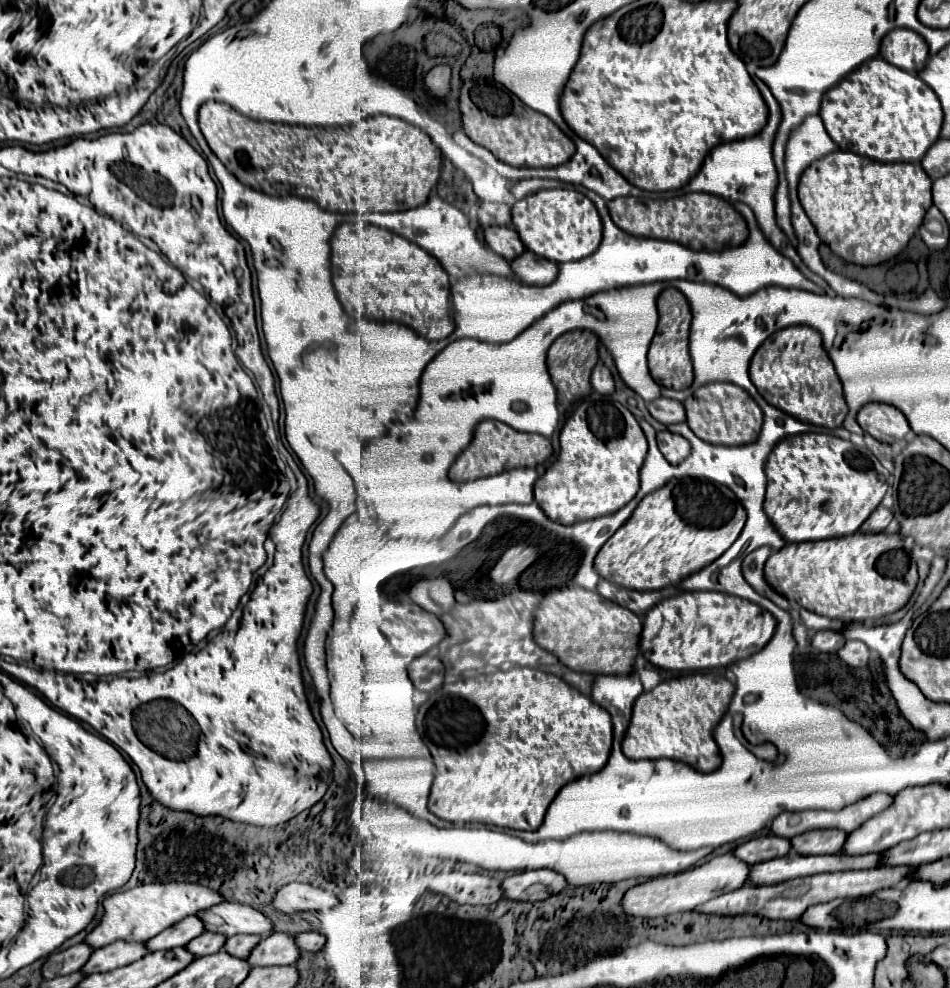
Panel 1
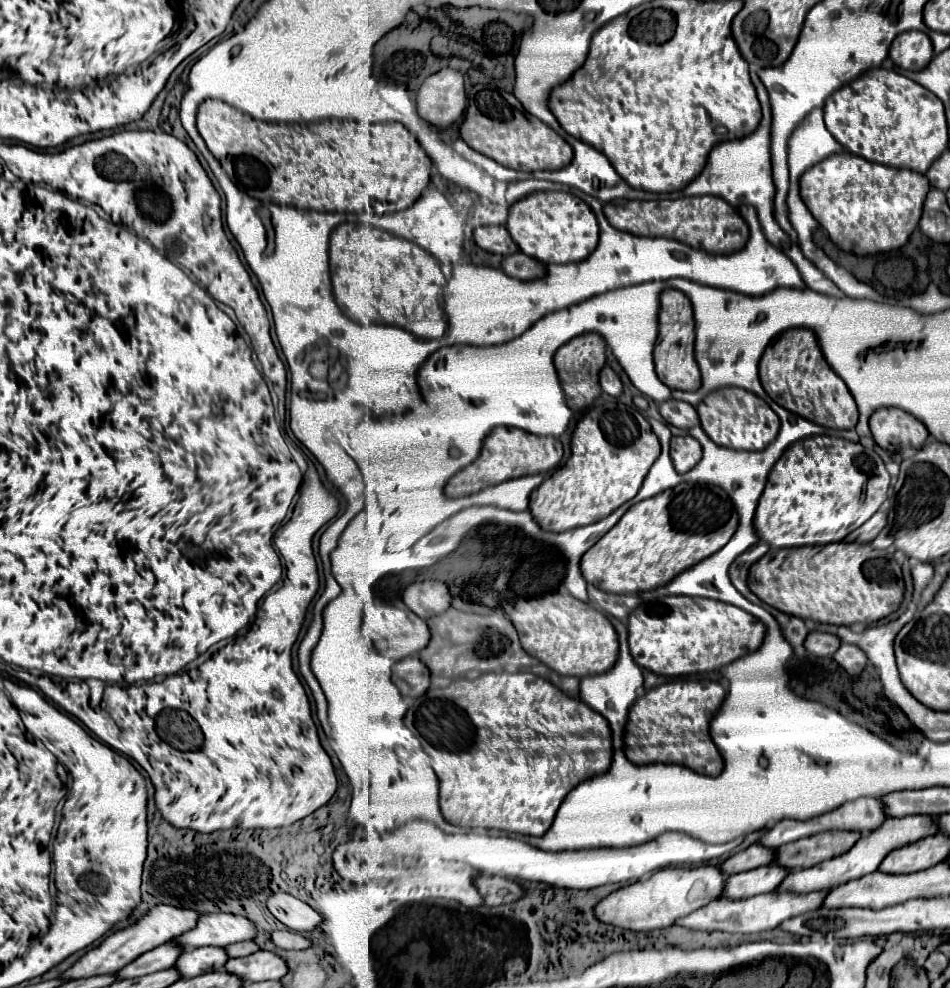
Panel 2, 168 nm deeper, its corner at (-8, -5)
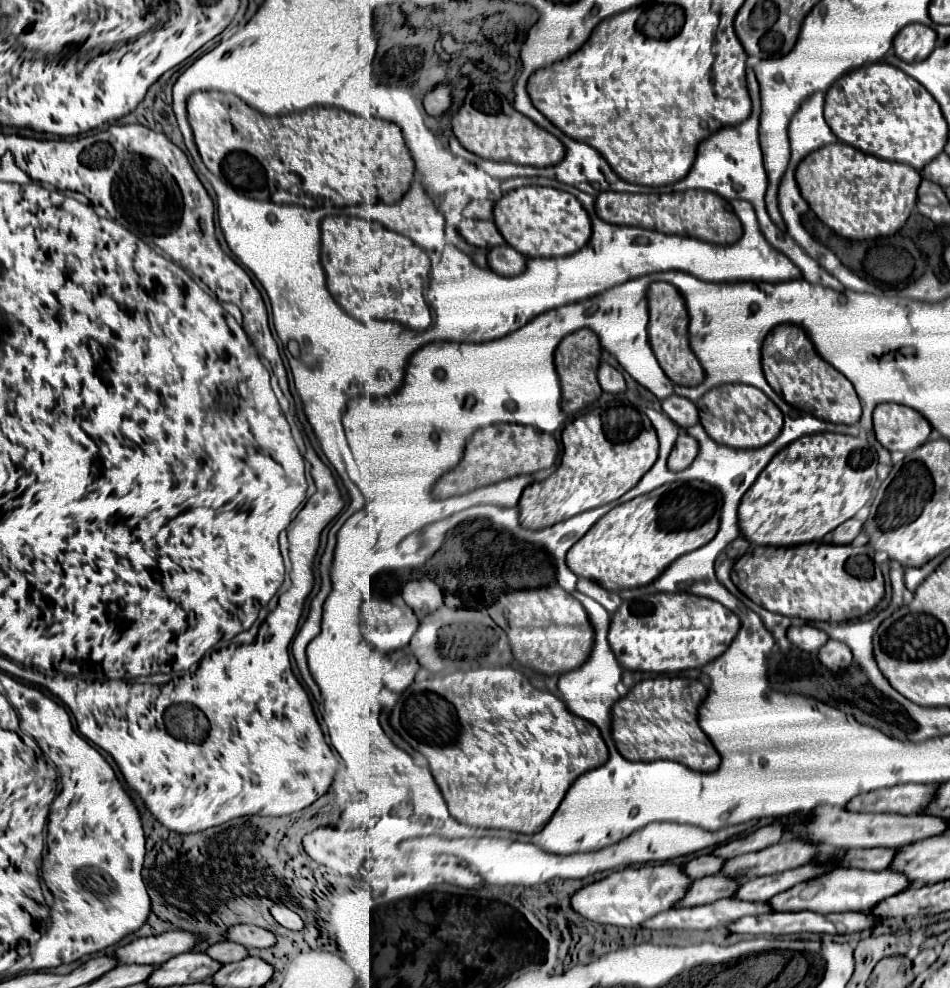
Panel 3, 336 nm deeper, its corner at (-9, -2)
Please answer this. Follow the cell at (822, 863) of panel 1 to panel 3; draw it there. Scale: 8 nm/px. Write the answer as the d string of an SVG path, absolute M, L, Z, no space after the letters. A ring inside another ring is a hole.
M721 874L705 876L699 880L693 880L685 896L673 908L691 908L701 904L711 904L721 898L729 898L733 890L737 890L737 884L733 884L729 878L721 878Z

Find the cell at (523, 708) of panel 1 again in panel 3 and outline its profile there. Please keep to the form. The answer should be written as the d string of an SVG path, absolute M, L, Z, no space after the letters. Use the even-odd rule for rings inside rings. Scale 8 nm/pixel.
M505 666L505 668L477 668L477 670L469 670L469 672L451 672L445 676L433 676L421 682L413 682L407 690L403 690L399 702L395 704L391 718L389 718L391 726L395 728L395 732L417 752L421 752L431 768L431 774L437 782L437 786L441 788L441 794L449 806L449 812L455 820L459 820L461 824L467 826L477 826L477 828L505 828L511 832L521 832L521 834L535 834L539 832L553 816L553 812L557 810L557 806L561 804L565 792L569 790L569 786L587 770L593 770L601 764L607 762L609 752L607 746L597 730L597 726L593 726L591 722L577 718L575 714L571 714L567 710L567 706L561 702L561 698L557 698L555 694L547 692L547 690L537 690L535 686L531 686L531 682L515 668Z

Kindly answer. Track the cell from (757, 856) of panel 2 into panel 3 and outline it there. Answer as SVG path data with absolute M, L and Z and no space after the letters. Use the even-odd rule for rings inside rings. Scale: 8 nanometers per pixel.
M705 854L705 856L697 856L697 858L687 860L687 862L681 866L681 870L683 870L689 878L697 880L697 878L703 878L703 876L717 874L717 872L721 870L723 862L725 862L725 860L721 860L721 858L717 858L717 856Z

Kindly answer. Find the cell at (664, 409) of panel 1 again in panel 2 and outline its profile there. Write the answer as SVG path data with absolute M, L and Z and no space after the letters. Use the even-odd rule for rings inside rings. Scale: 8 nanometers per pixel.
M668 399L660 405L660 415L664 417L664 421L668 425L674 425L678 429L690 429L696 427L698 421L698 413L690 403L684 401L676 401L676 399Z

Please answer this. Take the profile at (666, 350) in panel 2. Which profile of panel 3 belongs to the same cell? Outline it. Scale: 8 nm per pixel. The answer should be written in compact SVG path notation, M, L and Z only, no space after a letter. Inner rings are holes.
M653 282L647 288L647 304L649 304L649 342L655 352L655 358L667 378L675 384L685 384L685 386L697 386L703 382L703 368L699 360L695 358L693 350L689 348L689 338L687 338L687 326L689 326L689 314L685 308L683 296L677 292L675 286L667 282Z

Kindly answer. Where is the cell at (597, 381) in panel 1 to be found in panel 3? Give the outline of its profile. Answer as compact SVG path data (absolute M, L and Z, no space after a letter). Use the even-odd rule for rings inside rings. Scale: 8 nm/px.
M603 362L599 366L599 372L597 372L597 378L599 378L599 384L605 392L611 392L611 394L621 394L625 392L625 380L621 376L621 372L617 372L613 366L609 366L607 362Z

